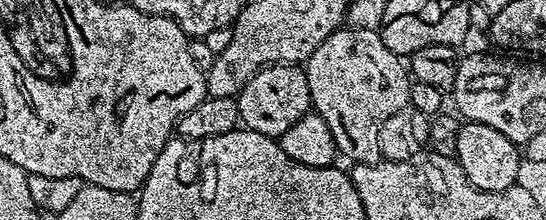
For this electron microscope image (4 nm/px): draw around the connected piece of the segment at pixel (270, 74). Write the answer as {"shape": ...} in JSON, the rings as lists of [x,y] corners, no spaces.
{"shape":[[[269,64],[266,68],[260,68],[253,78],[249,78],[249,82],[245,82],[237,99],[242,127],[276,138],[283,136],[293,122],[312,111],[309,78],[298,64]]]}

